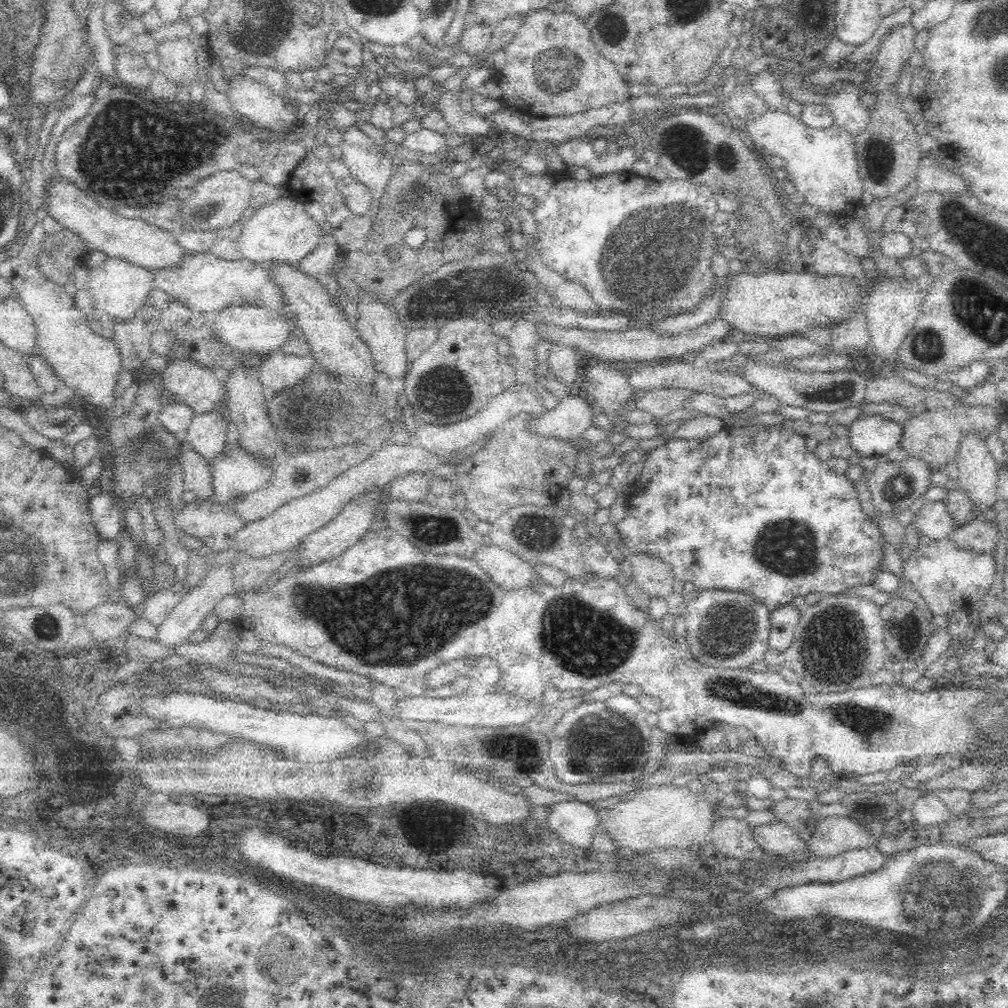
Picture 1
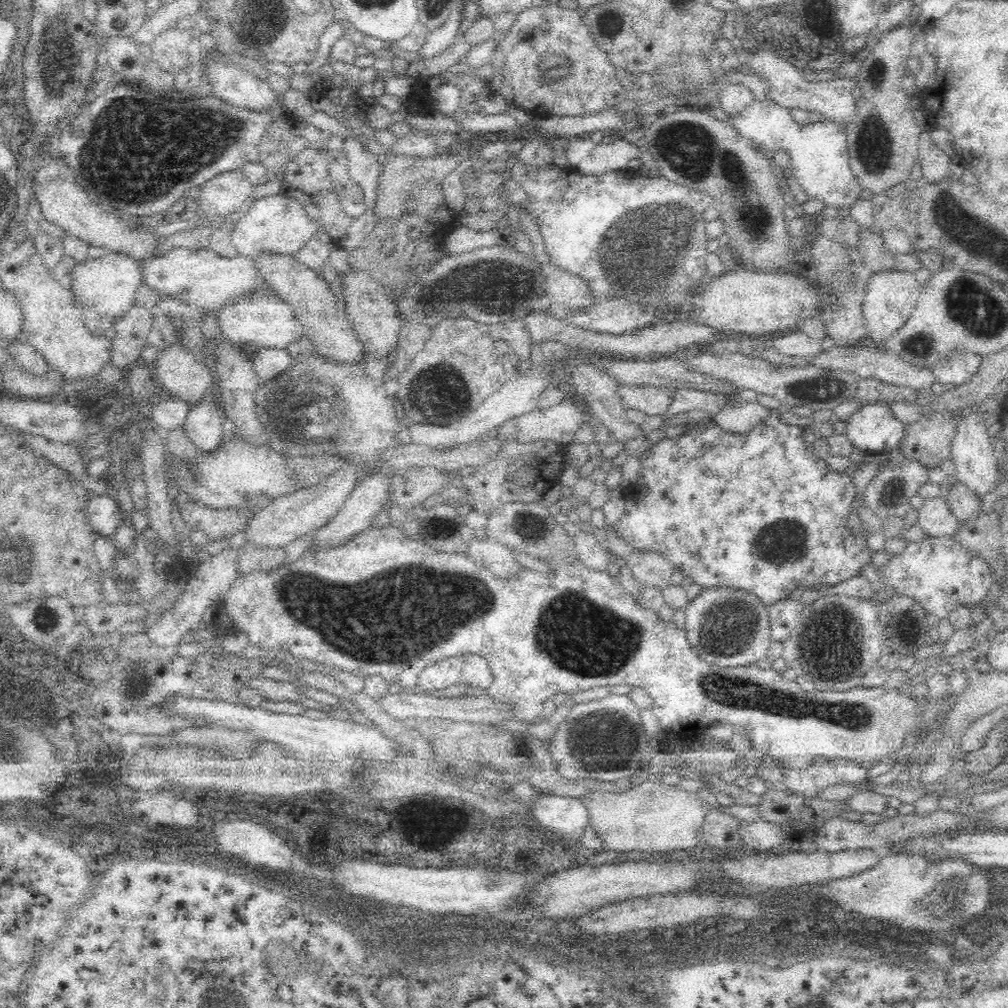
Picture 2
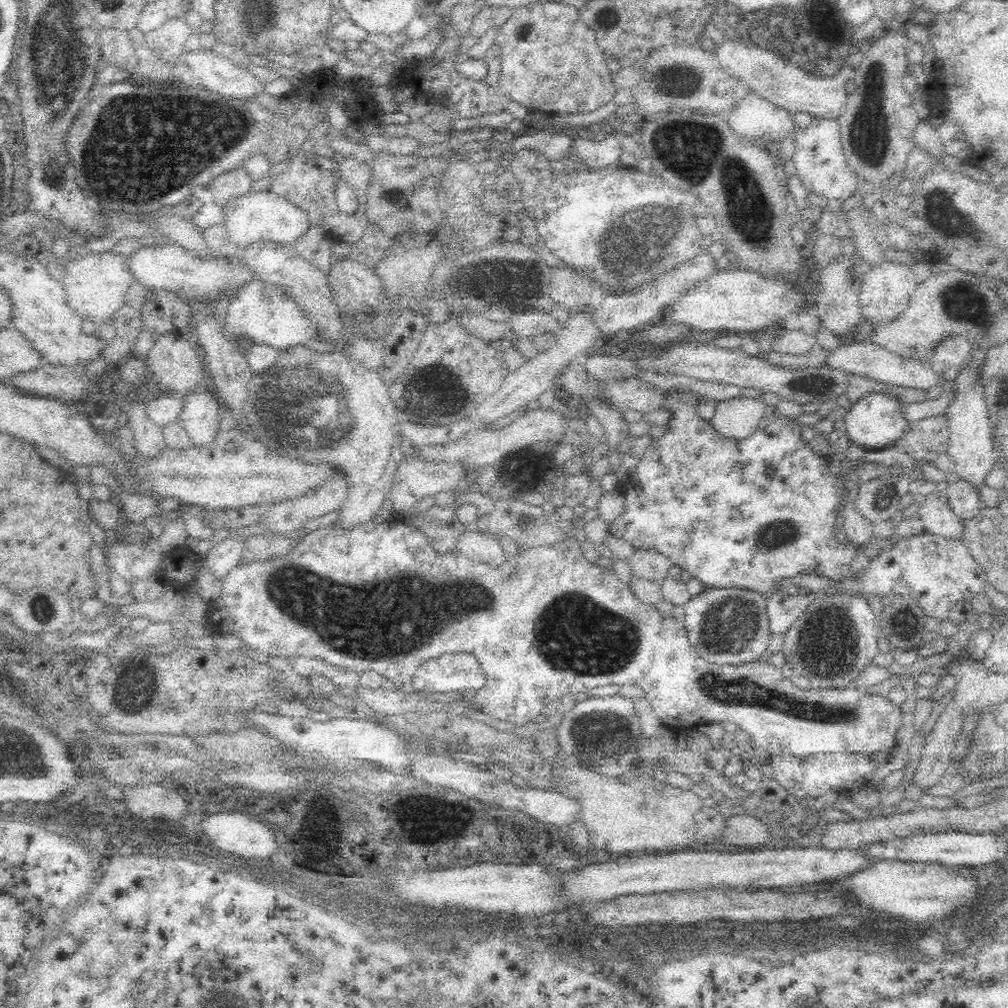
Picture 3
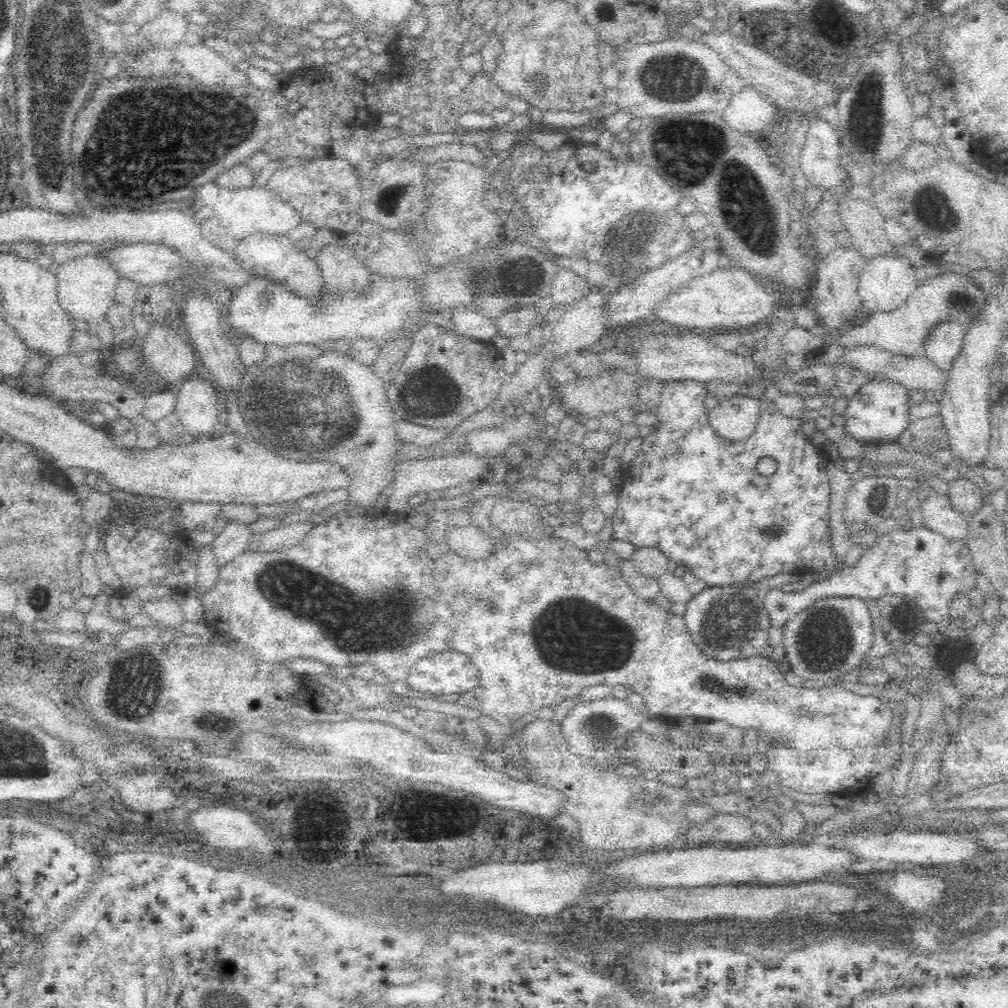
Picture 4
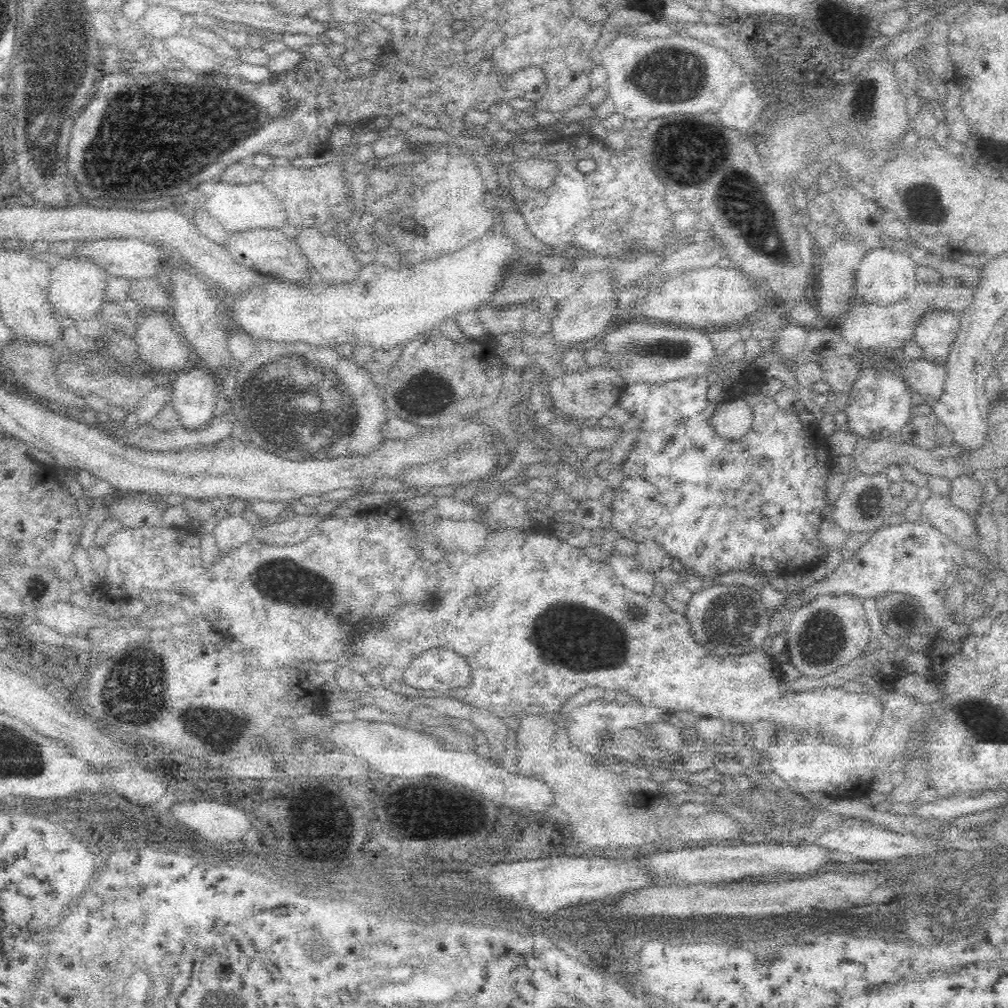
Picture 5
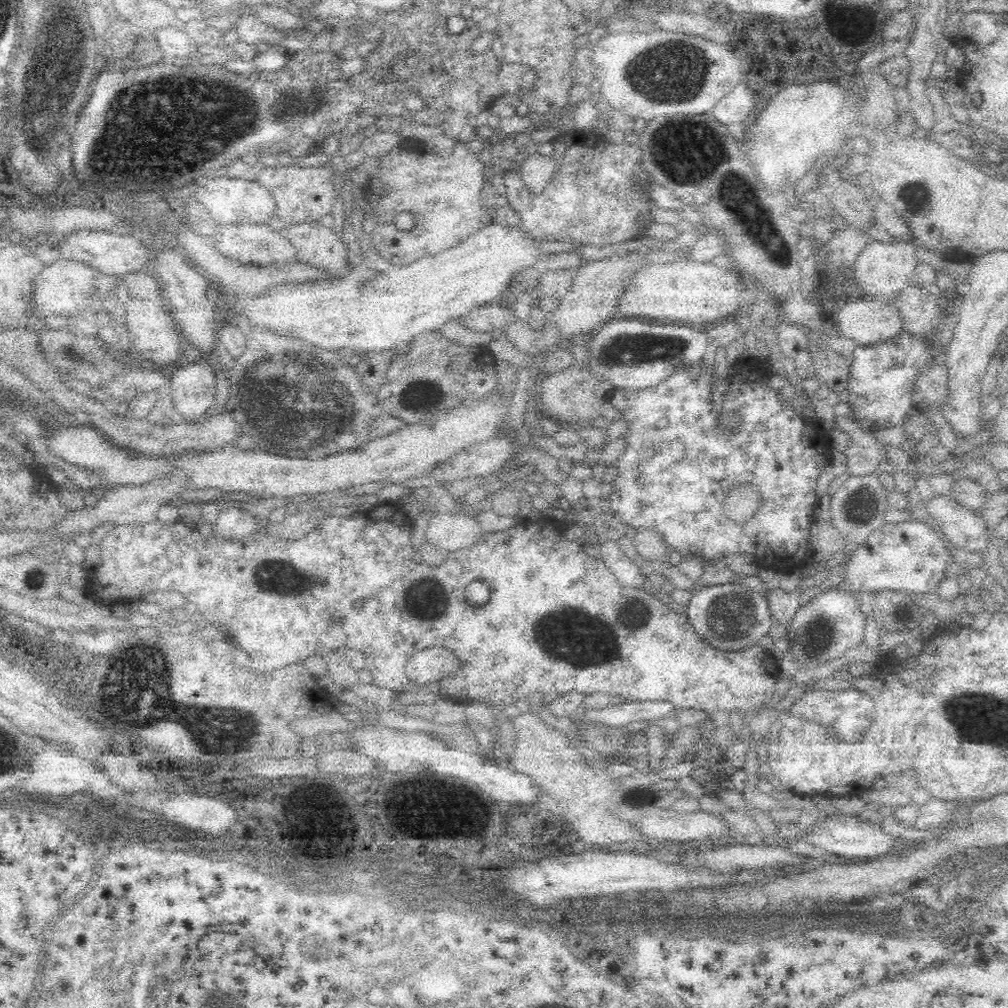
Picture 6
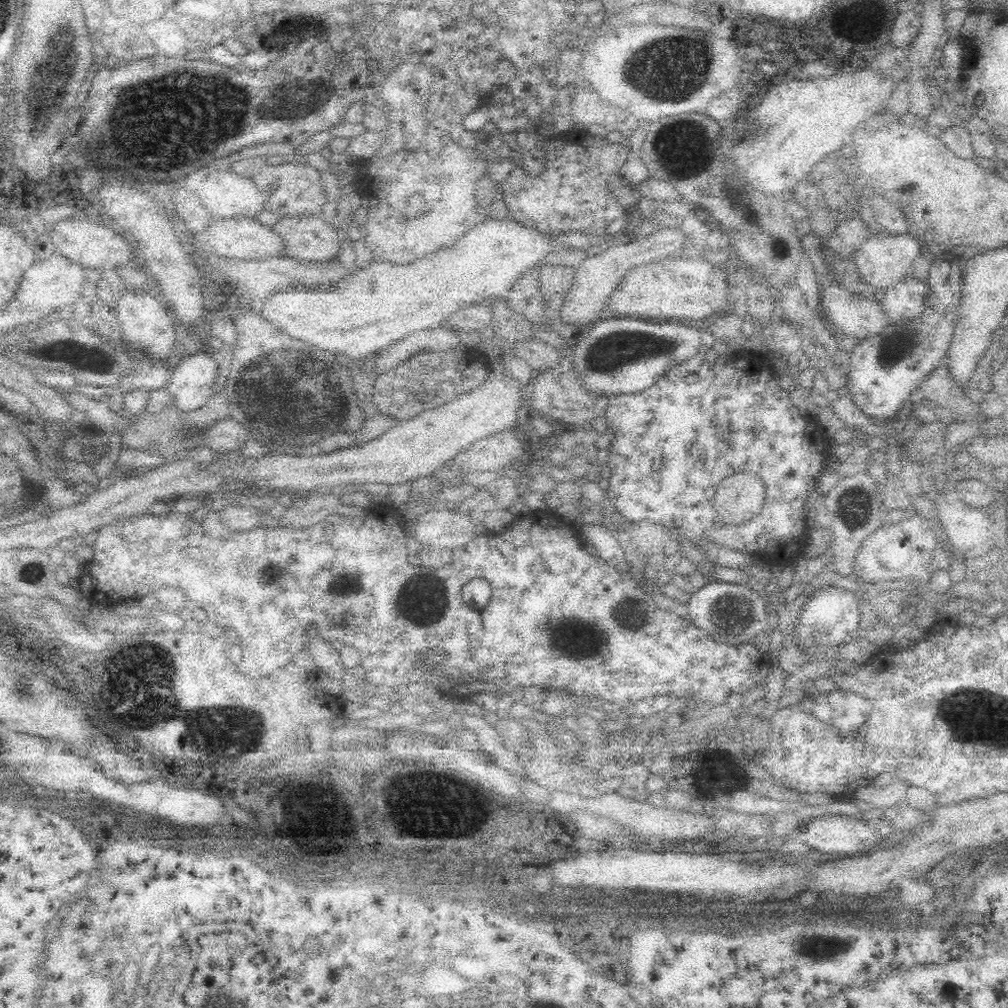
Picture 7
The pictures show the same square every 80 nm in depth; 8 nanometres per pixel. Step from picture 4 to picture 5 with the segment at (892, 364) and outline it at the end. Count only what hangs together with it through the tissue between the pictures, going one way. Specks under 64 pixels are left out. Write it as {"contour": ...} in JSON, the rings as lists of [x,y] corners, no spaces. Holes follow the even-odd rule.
{"contour":[[[924,358],[912,363],[900,363],[899,368],[914,394],[923,396],[930,403],[937,402],[942,396],[947,377],[945,365]]]}

